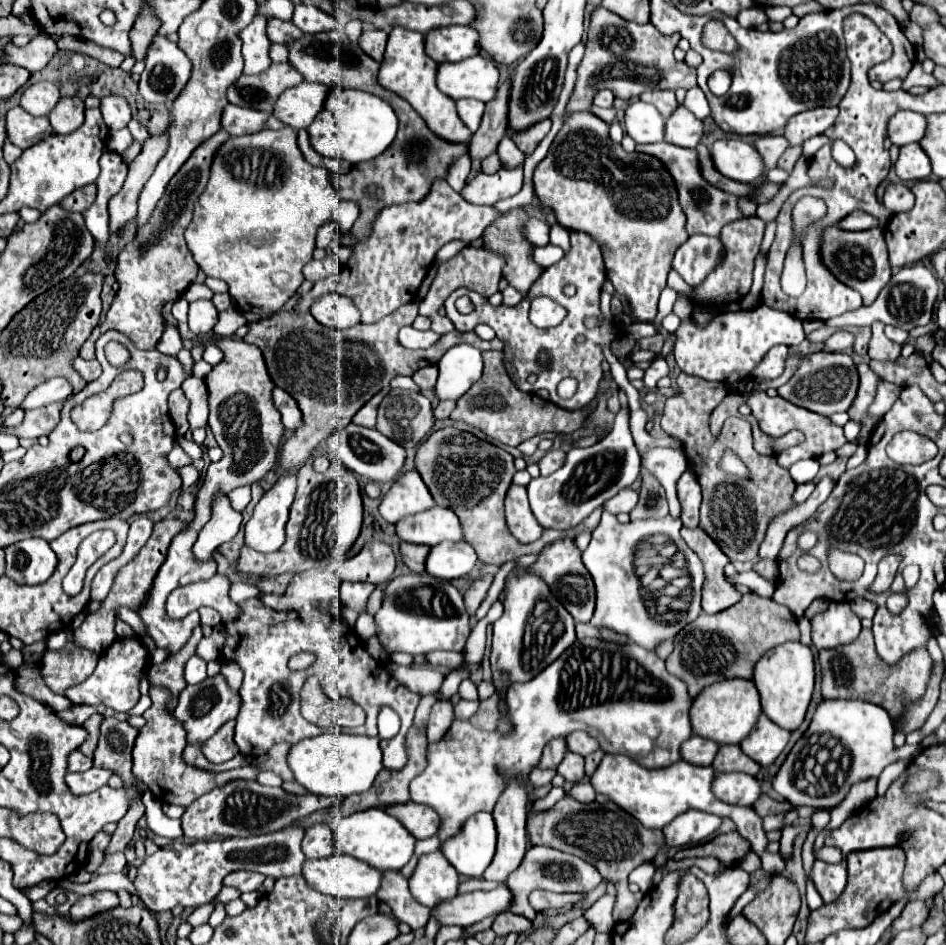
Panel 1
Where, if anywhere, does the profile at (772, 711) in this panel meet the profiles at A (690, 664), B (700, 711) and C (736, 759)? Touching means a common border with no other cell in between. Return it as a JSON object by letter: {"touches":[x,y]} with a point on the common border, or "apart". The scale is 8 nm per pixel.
{"A":{"touches":[767,652]},"B":{"touches":[758,695]},"C":"apart"}

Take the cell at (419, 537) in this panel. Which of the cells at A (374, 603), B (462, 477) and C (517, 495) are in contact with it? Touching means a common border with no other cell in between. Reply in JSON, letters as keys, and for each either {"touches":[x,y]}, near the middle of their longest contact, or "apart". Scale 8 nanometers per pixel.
{"A":"apart","B":{"touches":[455,514]},"C":"apart"}

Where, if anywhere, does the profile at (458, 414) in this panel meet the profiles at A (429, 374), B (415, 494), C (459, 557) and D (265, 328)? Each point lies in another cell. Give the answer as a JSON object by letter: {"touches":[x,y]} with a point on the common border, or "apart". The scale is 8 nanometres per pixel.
{"A":"apart","B":"apart","C":"apart","D":{"touches":[491,350]}}

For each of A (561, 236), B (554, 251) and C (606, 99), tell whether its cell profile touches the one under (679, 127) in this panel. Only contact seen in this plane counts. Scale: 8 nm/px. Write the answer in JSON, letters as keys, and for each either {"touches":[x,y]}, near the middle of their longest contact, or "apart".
{"A":"apart","B":"apart","C":"apart"}

